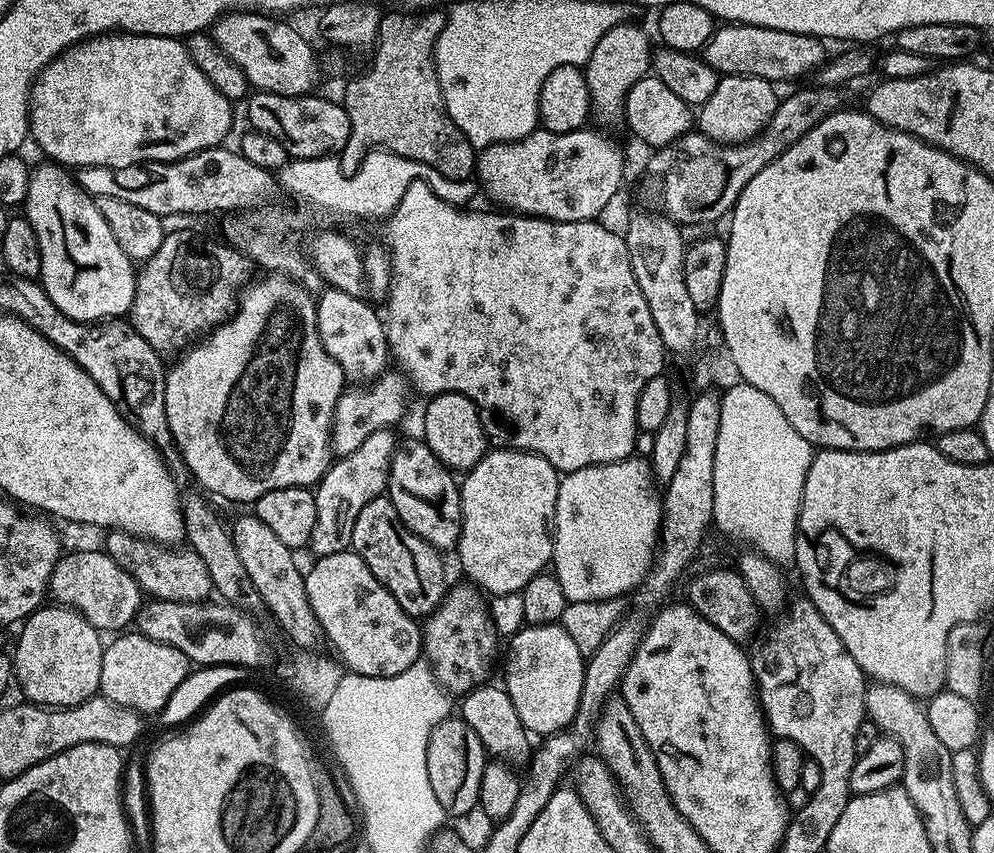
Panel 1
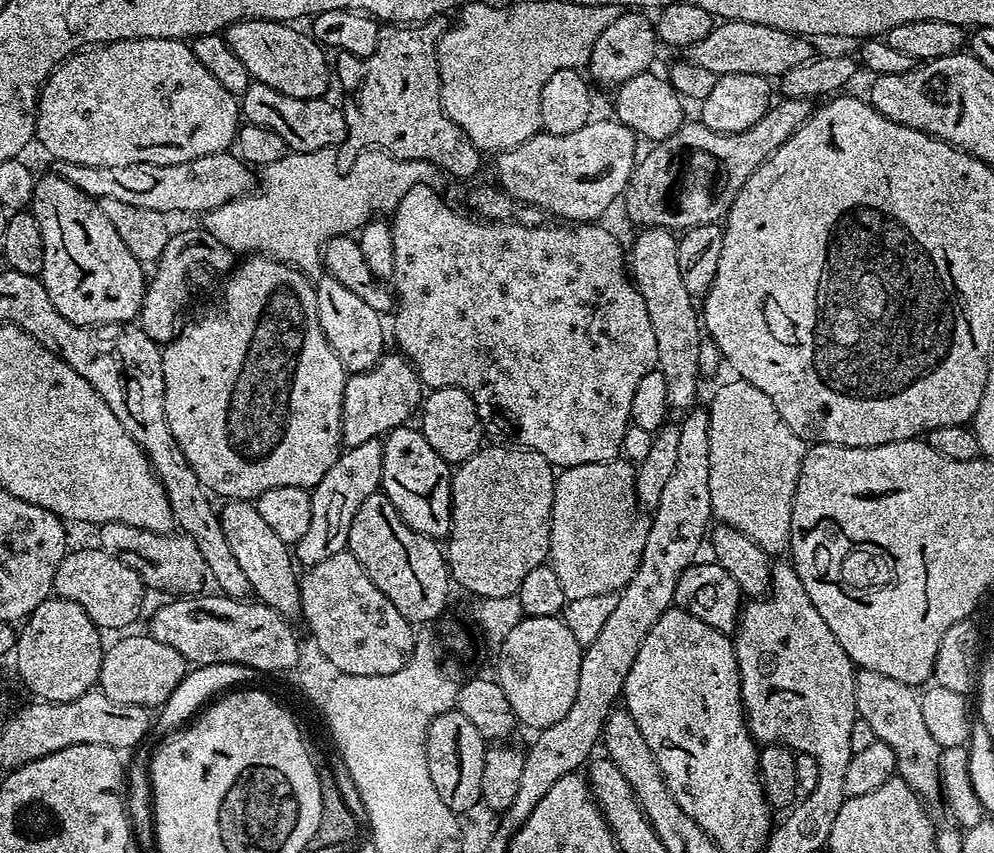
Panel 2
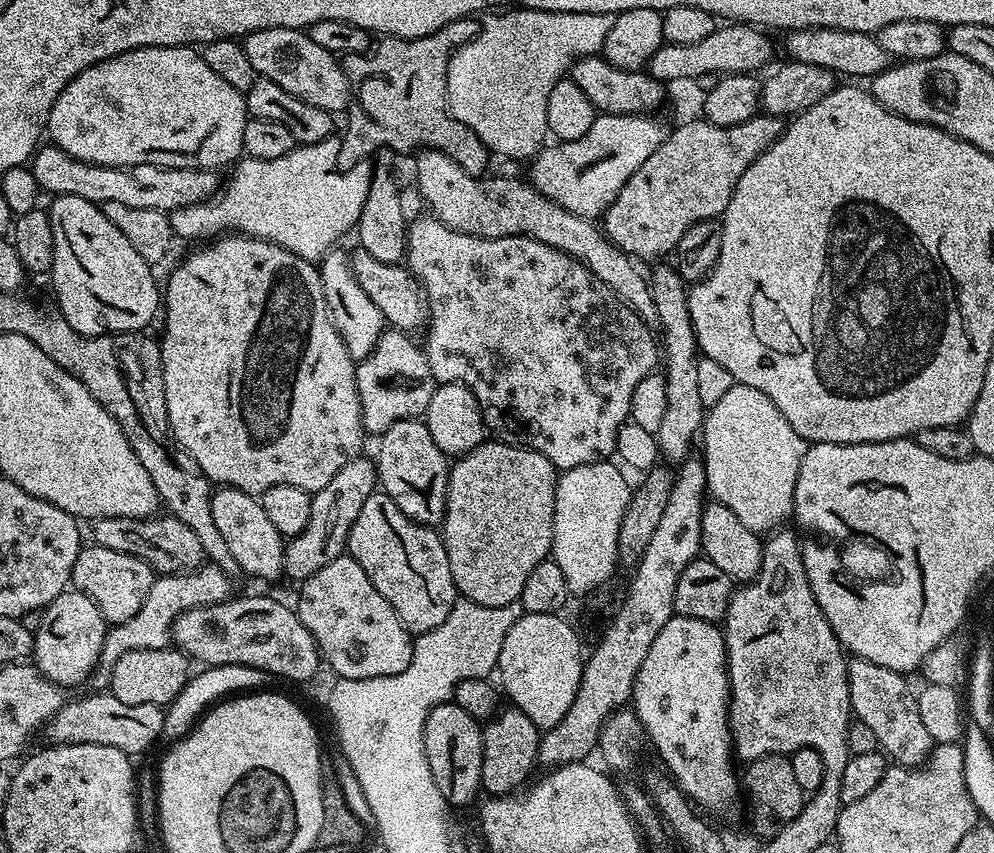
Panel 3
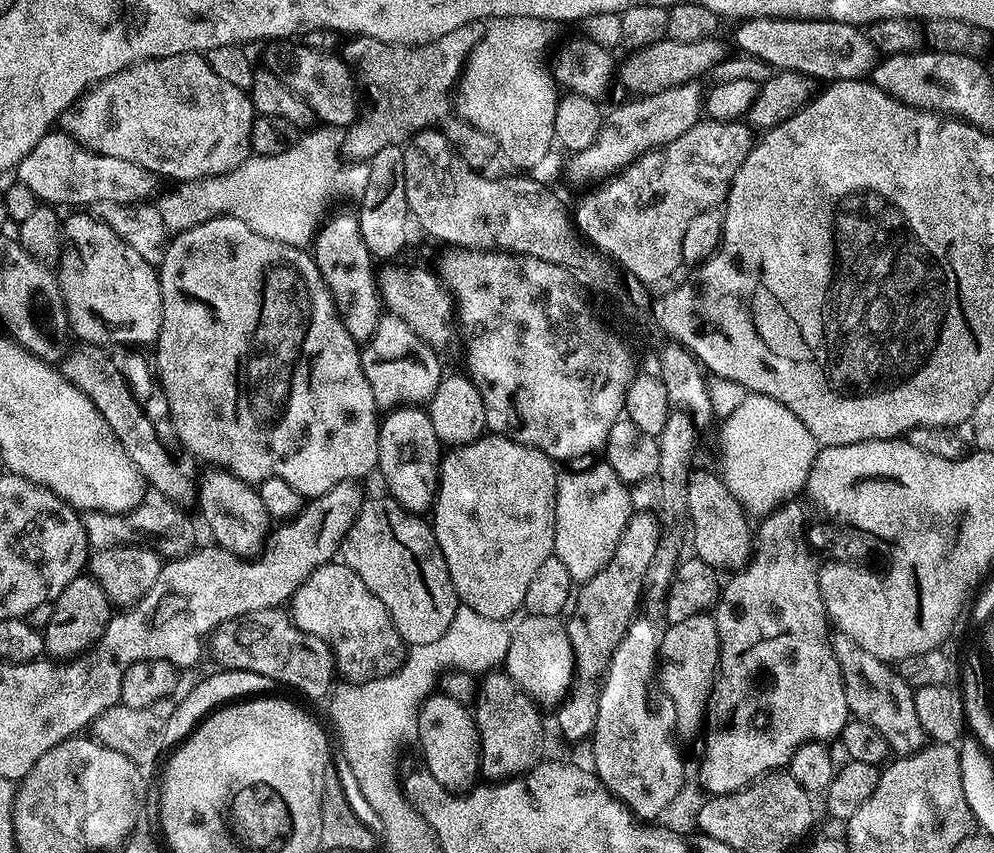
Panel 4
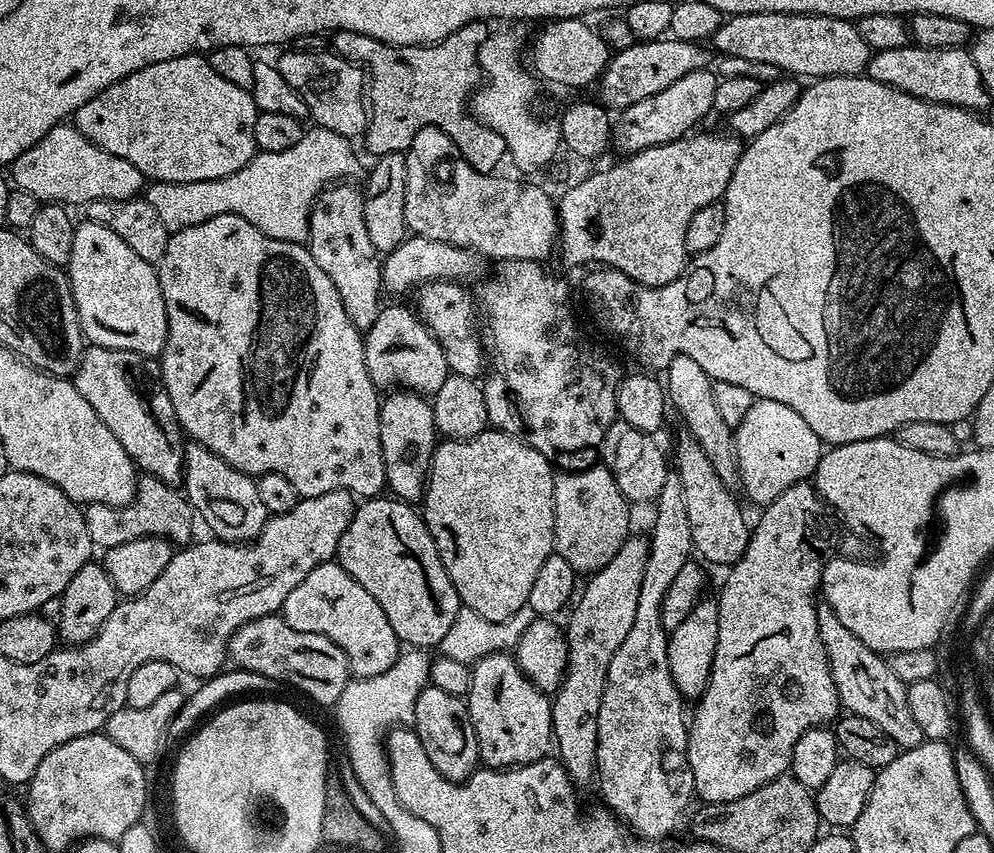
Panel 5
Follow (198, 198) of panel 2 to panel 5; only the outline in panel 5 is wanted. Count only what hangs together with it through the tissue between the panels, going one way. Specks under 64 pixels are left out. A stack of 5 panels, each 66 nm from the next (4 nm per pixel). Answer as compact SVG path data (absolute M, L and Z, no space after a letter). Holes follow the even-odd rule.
M68 122L55 124L34 146L30 146L10 166L16 188L34 194L41 202L65 206L87 206L95 200L130 200L146 188L146 178L126 158L118 158L90 142ZM16 179L16 182L15 180Z

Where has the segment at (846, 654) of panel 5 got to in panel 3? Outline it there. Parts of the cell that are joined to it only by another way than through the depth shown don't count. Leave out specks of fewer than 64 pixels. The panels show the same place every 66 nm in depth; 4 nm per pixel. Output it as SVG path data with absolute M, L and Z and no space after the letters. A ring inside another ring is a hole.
M848 660L848 685L853 717L859 723L874 730L874 738L880 740L883 755L893 765L919 768L927 764L932 754L934 741L918 714L917 693L907 684L905 677L886 666L878 666L869 660Z

